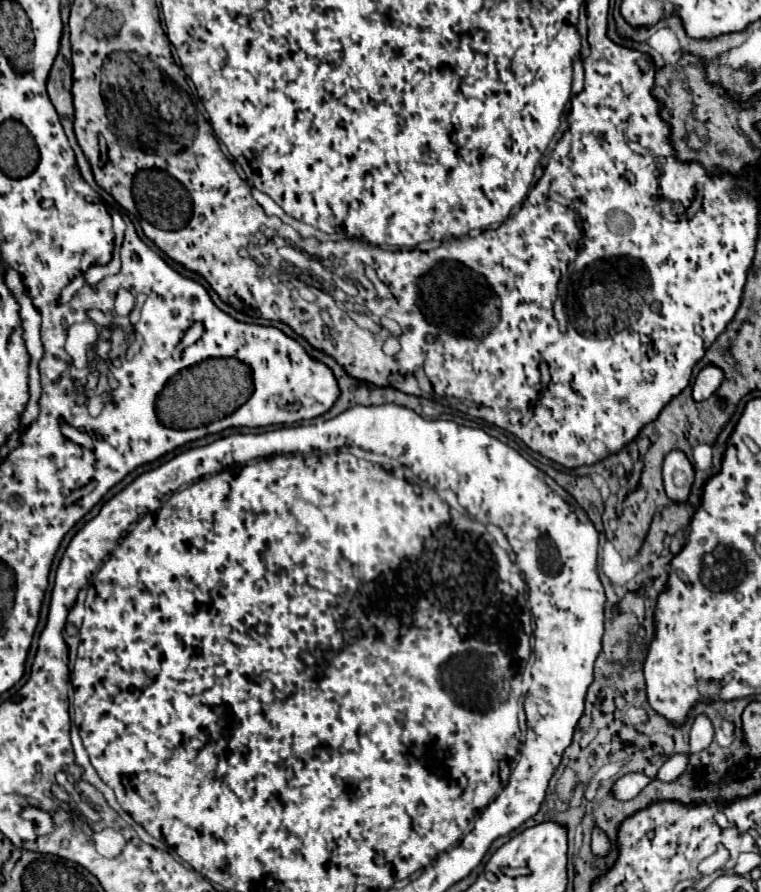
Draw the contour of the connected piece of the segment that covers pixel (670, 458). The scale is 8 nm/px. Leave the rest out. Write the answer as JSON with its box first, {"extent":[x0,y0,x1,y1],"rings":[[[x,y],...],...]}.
{"extent":[664,452,694,502],"rings":[[[670,452],[664,458],[664,490],[672,502],[686,502],[694,482],[694,466],[684,452]]]}

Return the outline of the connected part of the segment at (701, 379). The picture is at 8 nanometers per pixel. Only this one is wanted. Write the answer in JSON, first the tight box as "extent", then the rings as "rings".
{"extent":[694,366,722,402],"rings":[[[706,366],[700,370],[698,378],[696,378],[696,384],[694,384],[694,398],[700,402],[700,400],[706,400],[722,382],[722,370],[716,368],[716,366]]]}

